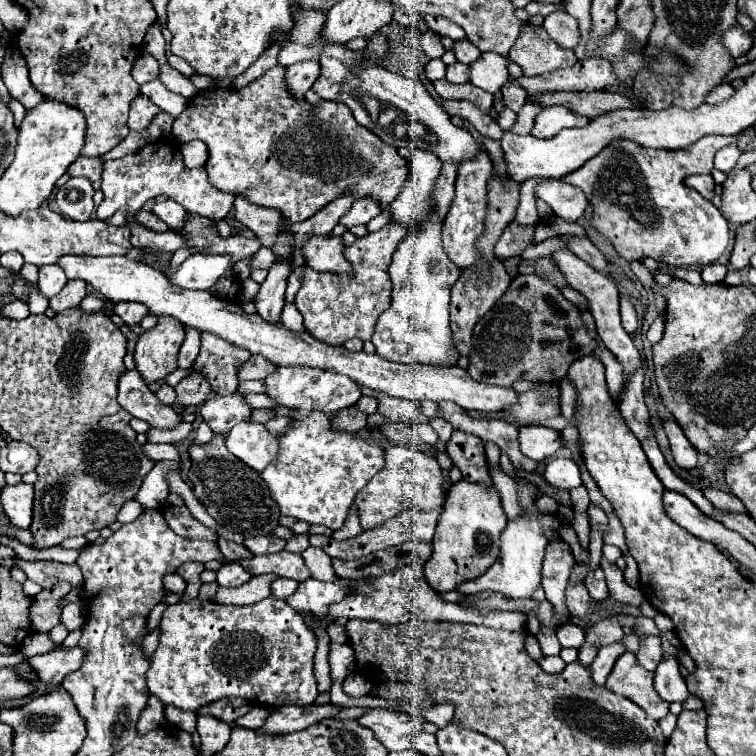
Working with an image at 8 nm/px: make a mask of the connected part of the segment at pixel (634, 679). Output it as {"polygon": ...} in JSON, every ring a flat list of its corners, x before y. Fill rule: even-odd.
{"polygon":[[625,652,615,662,605,686,611,692,617,692,617,694,633,700,653,720,661,720,669,714,669,704,665,700,661,700,661,696,653,688,653,672,645,670,637,662,637,656,631,652]]}

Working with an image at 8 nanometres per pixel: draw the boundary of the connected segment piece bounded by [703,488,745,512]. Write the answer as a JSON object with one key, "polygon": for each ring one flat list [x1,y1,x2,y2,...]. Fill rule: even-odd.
{"polygon":[[705,488,703,494,713,502,715,508,719,510,727,510,727,512,745,512,745,506,743,502,737,500,737,496,729,494,729,492,721,492,721,490,715,490,715,488]]}

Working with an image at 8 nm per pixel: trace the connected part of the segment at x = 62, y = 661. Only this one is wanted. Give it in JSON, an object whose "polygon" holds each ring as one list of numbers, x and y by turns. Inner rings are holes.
{"polygon":[[71,648,71,650,53,650,47,652,43,656,33,656,27,660,27,664,35,670,35,674,39,676,39,682,45,686,59,686,63,676,67,676,69,672,77,670,83,662,83,650]]}

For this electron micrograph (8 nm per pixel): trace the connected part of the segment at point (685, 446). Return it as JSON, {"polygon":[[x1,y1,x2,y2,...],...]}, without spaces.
{"polygon":[[663,422,665,426,665,434,669,438,669,444,671,444,671,452,673,452,673,458,675,462,685,468,685,470,693,470,697,468,697,458,699,458,699,452,691,446,691,442,687,440,687,436,683,434,683,430,679,428,677,422]]}

